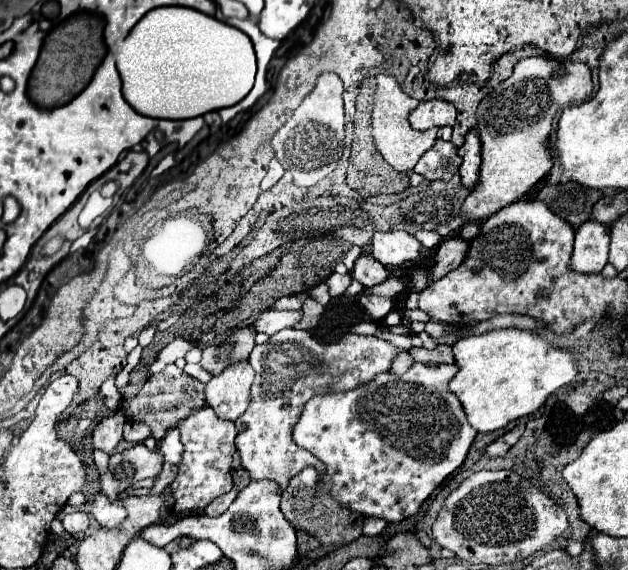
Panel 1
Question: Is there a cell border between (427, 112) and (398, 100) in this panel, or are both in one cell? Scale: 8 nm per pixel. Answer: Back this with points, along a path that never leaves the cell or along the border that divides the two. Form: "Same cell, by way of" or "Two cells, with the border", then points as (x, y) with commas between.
Two cells, with the border (419, 102), (418, 108), (410, 115), (410, 125), (418, 131), (438, 128)

